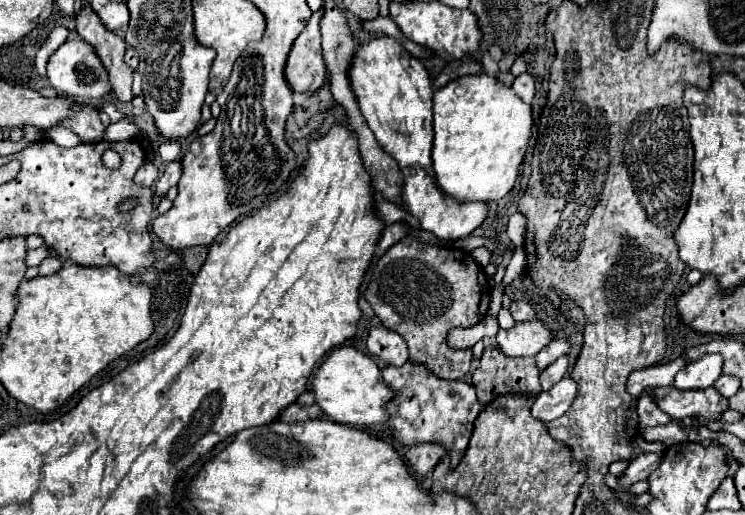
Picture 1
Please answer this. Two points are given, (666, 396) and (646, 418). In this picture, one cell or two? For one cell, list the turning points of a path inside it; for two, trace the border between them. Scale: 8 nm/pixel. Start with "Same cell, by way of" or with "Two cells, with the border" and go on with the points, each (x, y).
Two cells, with the border (652, 390), (653, 397), (655, 398), (655, 403), (658, 405), (658, 408), (666, 412), (666, 414), (669, 414), (673, 419)

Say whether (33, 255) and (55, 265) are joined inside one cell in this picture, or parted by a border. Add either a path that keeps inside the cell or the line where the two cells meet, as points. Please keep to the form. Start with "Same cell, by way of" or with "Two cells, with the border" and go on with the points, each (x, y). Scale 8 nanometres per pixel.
Two cells, with the border (37, 267), (40, 267), (40, 264), (42, 263), (42, 260), (44, 260), (44, 258), (47, 258), (49, 255), (53, 253)

